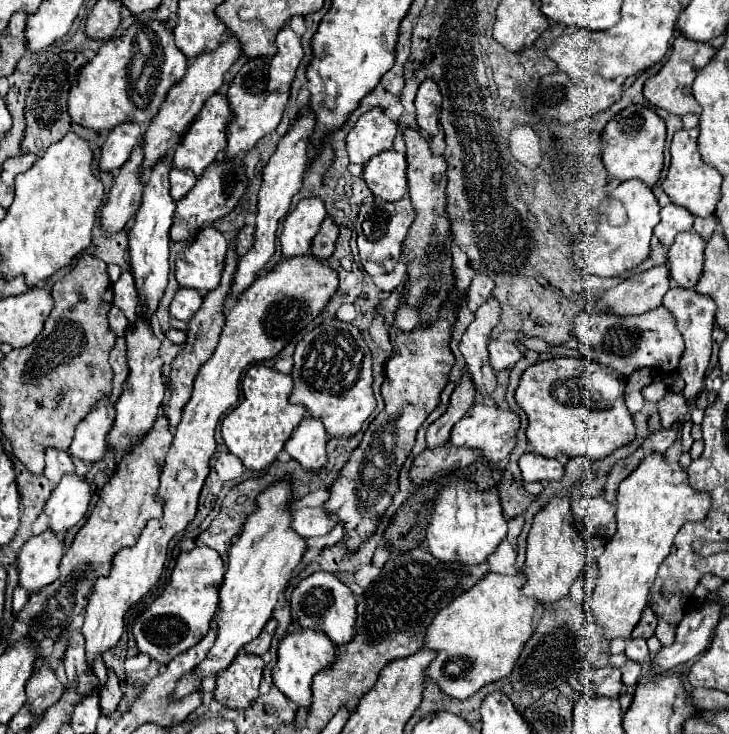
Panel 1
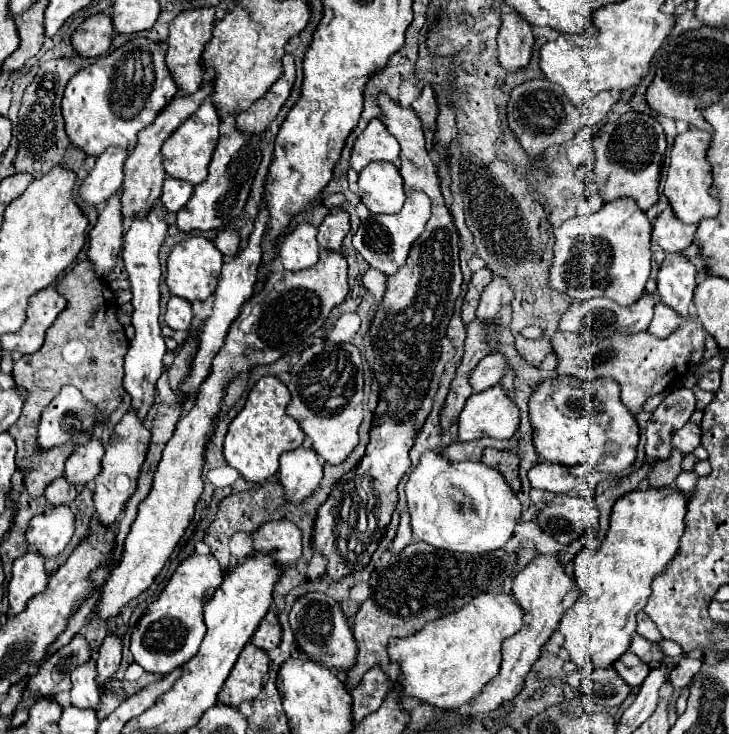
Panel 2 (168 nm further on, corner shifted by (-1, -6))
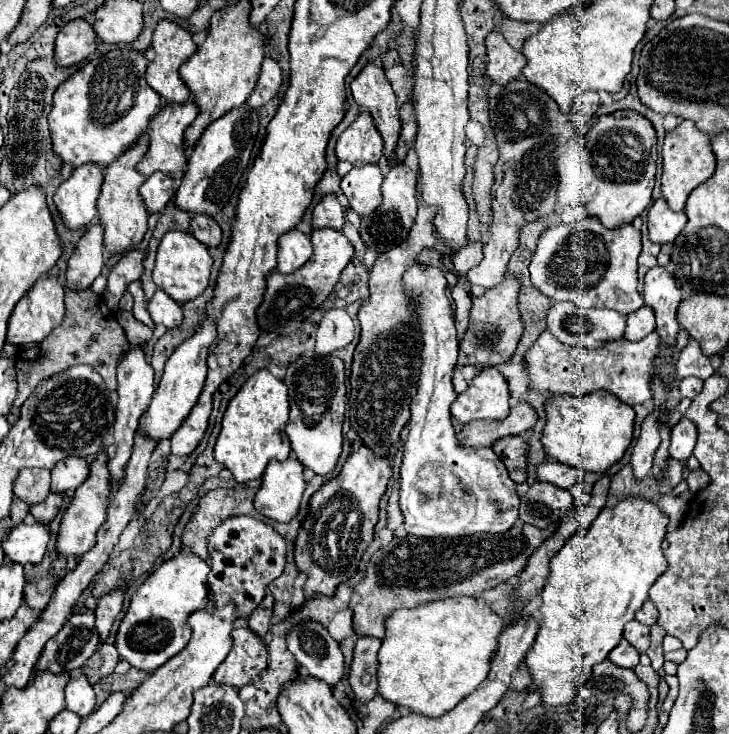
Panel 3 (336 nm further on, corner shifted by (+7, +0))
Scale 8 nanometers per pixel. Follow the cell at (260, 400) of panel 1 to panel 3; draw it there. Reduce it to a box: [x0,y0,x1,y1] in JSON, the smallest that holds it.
[214,369,290,483]

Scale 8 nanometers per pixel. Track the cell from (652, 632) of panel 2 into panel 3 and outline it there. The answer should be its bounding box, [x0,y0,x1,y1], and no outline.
[636,601,656,625]

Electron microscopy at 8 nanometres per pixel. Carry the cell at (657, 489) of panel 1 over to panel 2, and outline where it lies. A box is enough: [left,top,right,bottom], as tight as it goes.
[558,489,686,671]

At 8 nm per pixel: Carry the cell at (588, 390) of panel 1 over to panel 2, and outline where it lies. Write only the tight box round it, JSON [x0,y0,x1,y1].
[528,377,640,493]

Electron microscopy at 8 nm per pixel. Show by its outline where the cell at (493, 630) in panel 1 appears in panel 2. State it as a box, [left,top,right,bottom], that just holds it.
[390,593,524,709]

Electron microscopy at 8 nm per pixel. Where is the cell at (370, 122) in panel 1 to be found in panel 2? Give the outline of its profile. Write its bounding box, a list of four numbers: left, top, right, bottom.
[350,119,400,171]

